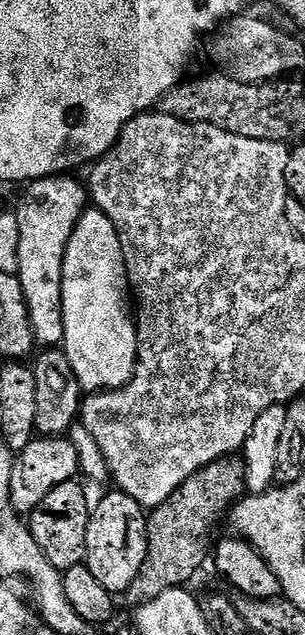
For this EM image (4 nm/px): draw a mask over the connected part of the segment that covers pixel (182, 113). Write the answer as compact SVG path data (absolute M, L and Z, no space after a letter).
M224 72L216 73L205 74L202 78L191 79L192 77L190 77L188 81L176 86L170 94L161 99L160 109L164 113L170 114L172 118L178 118L181 122L192 124L195 120L209 120L209 116L211 116L211 118L223 122L225 130L233 128L233 134L239 130L239 132L245 132L245 138L267 136L267 134L261 134L263 132L261 128L249 126L249 120L253 120L253 118L259 122L257 112L263 108L263 104L267 104L267 96L263 93L262 87L249 86Z

